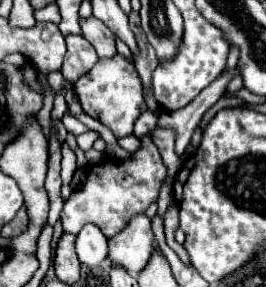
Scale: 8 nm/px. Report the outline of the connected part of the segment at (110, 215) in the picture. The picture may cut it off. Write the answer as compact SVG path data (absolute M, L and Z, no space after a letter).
M149 135L141 137L141 149L133 153L133 159L127 163L121 161L103 161L101 165L93 165L87 169L87 183L73 191L69 201L61 211L61 223L65 233L77 235L83 225L97 225L107 239L115 237L131 217L145 213L151 203L159 197L159 187L167 169L161 161L161 155Z

